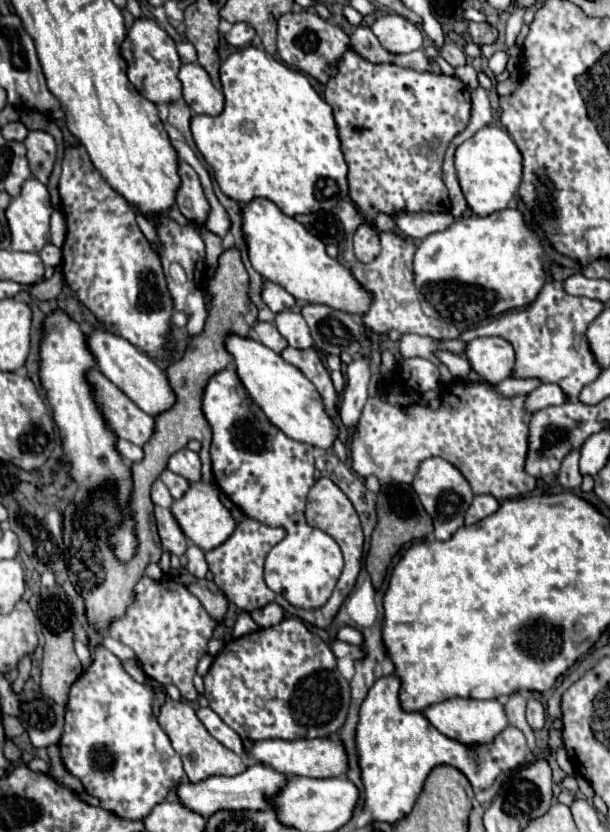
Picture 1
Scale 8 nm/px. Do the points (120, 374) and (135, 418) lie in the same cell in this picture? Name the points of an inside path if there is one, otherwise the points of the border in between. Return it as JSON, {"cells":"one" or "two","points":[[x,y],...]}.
{"cells":"two","points":[[95,369],[100,370],[140,410],[155,417]]}

